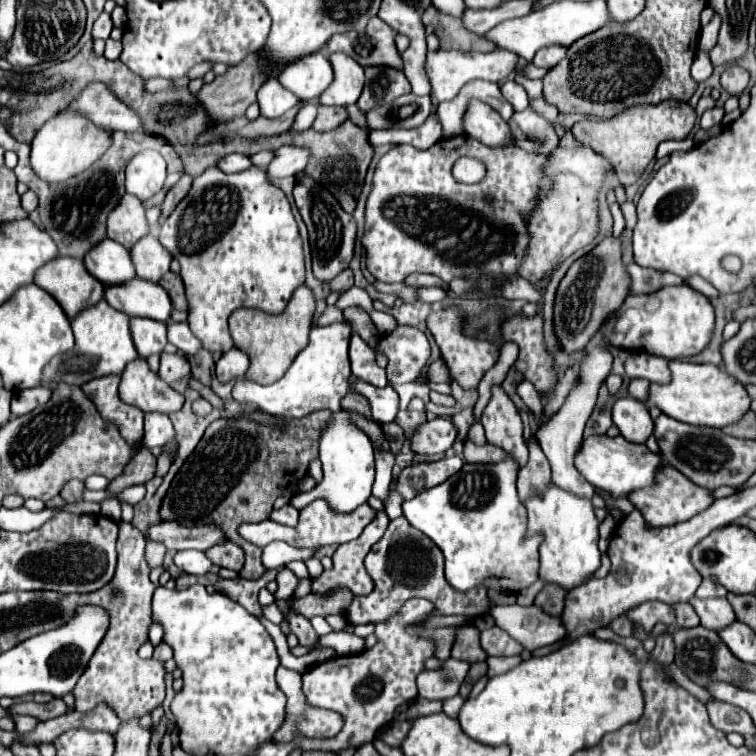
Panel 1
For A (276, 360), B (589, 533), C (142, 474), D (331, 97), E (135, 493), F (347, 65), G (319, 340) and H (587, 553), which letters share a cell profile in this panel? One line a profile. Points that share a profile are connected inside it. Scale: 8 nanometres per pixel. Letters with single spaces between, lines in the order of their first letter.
A
B H
C
D F
E
G

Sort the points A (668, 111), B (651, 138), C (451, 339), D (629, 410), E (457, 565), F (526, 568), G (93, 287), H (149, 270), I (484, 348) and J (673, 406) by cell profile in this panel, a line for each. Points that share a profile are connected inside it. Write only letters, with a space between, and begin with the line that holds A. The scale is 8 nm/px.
A B
C I
D
E F
G
H
J

